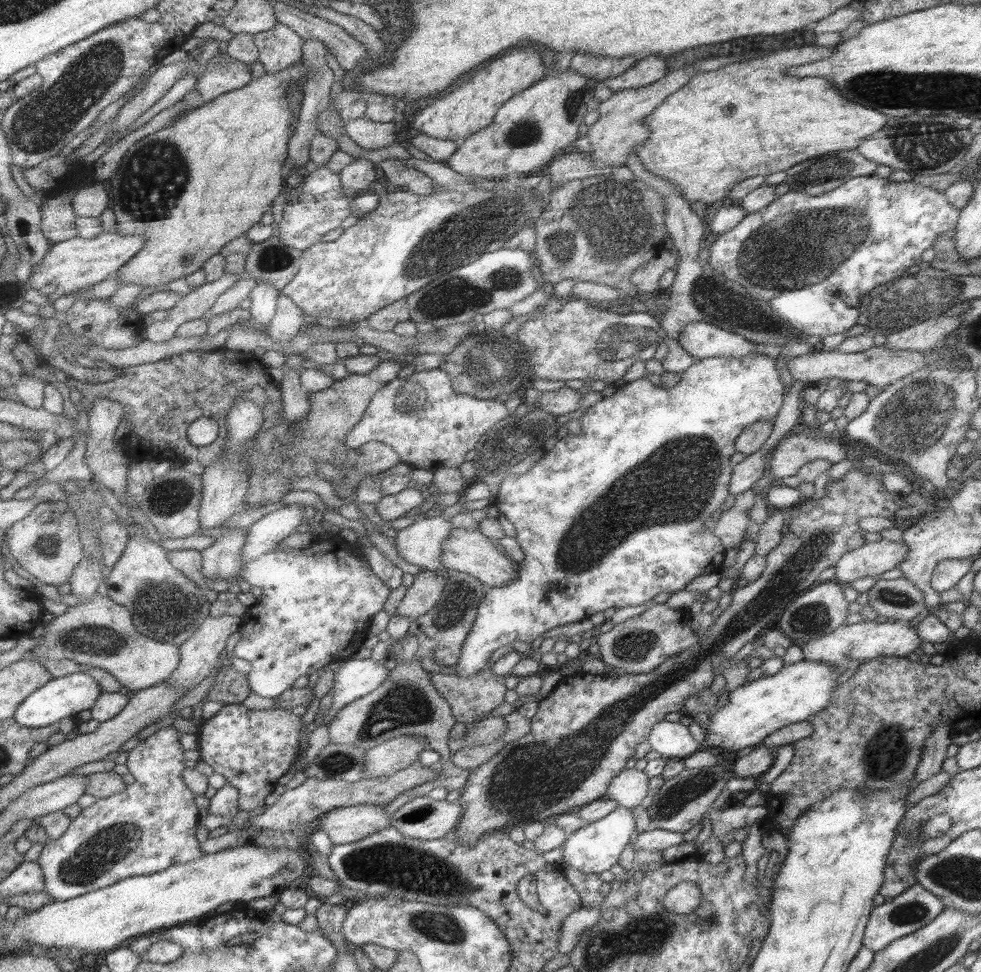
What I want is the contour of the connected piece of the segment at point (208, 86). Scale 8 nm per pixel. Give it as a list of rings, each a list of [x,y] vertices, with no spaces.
[[[229,61],[223,64],[210,64],[208,69],[196,80],[196,90],[202,102],[209,102],[220,94],[243,88],[252,79],[250,69],[243,62]]]

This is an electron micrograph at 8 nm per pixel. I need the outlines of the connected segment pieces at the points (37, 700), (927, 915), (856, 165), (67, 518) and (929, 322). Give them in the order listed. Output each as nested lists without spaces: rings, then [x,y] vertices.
[[[81,669],[67,676],[48,680],[43,686],[28,694],[19,706],[16,706],[12,717],[18,725],[27,728],[47,726],[57,723],[61,718],[75,716],[81,710],[89,710],[101,693],[98,683]]]
[[[913,884],[901,891],[901,894],[894,896],[889,904],[882,903],[871,909],[863,931],[862,946],[875,954],[892,941],[925,926],[927,922],[933,920],[943,909],[944,906],[939,898],[923,890],[918,884]]]
[[[857,151],[831,152],[791,166],[785,170],[785,182],[789,184],[789,191],[820,195],[837,188],[848,178],[873,174],[877,165]]]
[[[38,502],[29,515],[15,522],[5,533],[9,553],[17,563],[43,584],[58,587],[68,582],[75,565],[82,559],[75,516],[59,502]]]
[[[960,314],[951,317],[938,315],[888,334],[884,345],[891,350],[909,350],[926,354],[926,351],[933,349],[952,330],[958,328],[959,324]]]

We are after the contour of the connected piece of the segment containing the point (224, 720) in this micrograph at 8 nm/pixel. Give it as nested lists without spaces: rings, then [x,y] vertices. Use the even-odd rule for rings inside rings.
[[[239,704],[223,705],[213,716],[205,719],[195,732],[197,751],[200,760],[212,768],[212,772],[221,774],[226,784],[233,786],[238,792],[238,807],[240,810],[250,811],[261,808],[269,803],[269,798],[277,780],[283,776],[295,761],[298,755],[300,716],[293,715],[289,709],[249,710]]]

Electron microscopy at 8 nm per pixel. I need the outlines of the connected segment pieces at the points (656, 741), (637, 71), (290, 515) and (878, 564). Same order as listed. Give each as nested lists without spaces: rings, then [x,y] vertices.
[[[658,720],[650,730],[648,740],[651,751],[663,759],[685,759],[700,750],[698,743],[693,740],[687,726],[683,723]]]
[[[654,55],[641,56],[627,70],[617,76],[605,78],[601,85],[613,91],[649,86],[667,73],[666,60]]]
[[[293,504],[283,506],[267,515],[263,515],[250,528],[247,528],[245,544],[239,558],[242,562],[251,562],[254,558],[272,551],[277,543],[303,524],[303,506]]]
[[[868,539],[865,545],[839,557],[834,566],[835,572],[832,580],[846,585],[865,576],[877,578],[895,569],[906,554],[907,549],[902,541]]]

